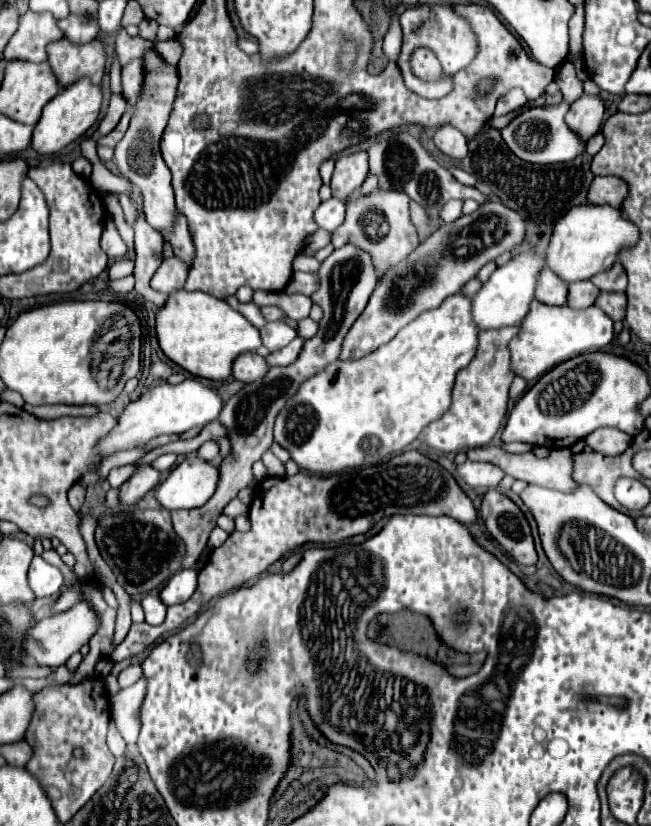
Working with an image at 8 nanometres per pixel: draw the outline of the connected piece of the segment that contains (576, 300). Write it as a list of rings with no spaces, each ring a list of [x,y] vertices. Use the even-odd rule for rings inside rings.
[[[574,282],[568,286],[568,300],[566,304],[572,308],[588,308],[594,304],[594,300],[598,298],[600,290],[590,282]]]

